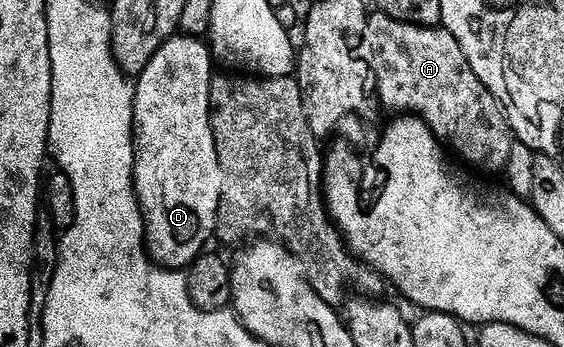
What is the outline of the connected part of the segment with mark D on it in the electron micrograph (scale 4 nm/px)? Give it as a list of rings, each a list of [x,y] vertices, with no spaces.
[[[174,35],[170,41],[163,43],[159,51],[147,63],[147,67],[136,78],[135,84],[137,94],[135,95],[135,115],[133,123],[135,126],[135,152],[133,155],[133,185],[137,188],[137,202],[141,205],[141,214],[145,216],[145,243],[150,256],[162,269],[176,269],[178,271],[188,270],[193,261],[206,252],[205,245],[210,240],[214,240],[217,232],[217,216],[219,215],[219,203],[223,195],[223,171],[219,163],[219,155],[215,147],[213,138],[213,128],[209,122],[209,92],[211,83],[215,76],[215,58],[211,52],[210,46],[200,37],[186,37],[184,35]]]

